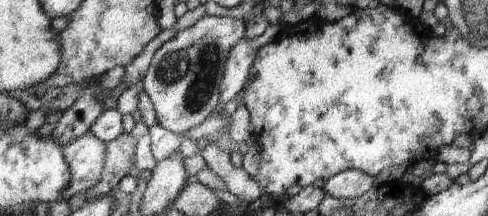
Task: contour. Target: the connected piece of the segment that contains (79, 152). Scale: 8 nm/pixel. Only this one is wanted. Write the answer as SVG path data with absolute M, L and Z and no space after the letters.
M89 132L63 146L64 160L70 168L70 184L59 200L69 200L74 194L84 193L96 186L104 168L106 144Z

